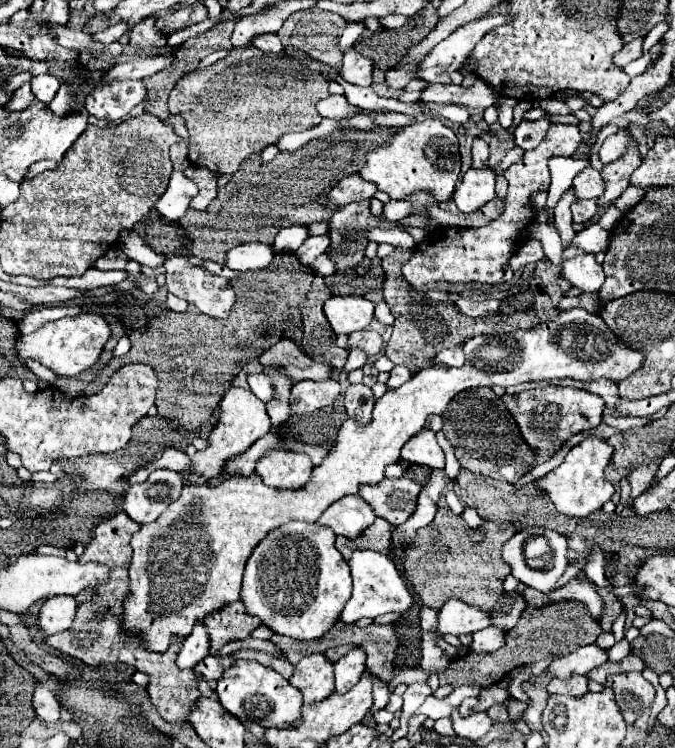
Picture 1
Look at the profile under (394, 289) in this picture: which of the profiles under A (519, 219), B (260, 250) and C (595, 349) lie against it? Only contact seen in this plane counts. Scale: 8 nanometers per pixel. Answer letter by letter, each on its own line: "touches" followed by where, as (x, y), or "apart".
A: touches (405, 278)
B: apart
C: touches (500, 333)

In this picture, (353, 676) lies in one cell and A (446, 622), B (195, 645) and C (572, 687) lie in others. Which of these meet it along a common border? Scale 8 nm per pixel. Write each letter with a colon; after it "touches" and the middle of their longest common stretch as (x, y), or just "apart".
A: apart
B: apart
C: apart

